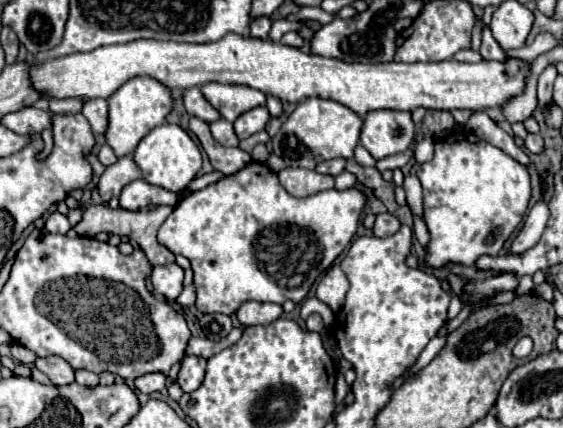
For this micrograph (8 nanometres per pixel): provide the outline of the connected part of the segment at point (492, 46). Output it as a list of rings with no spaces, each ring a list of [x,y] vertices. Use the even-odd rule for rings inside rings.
[[[484,27],[484,33],[482,33],[482,47],[480,47],[480,55],[484,61],[502,61],[505,59],[505,53],[500,45],[494,39],[490,29]]]

